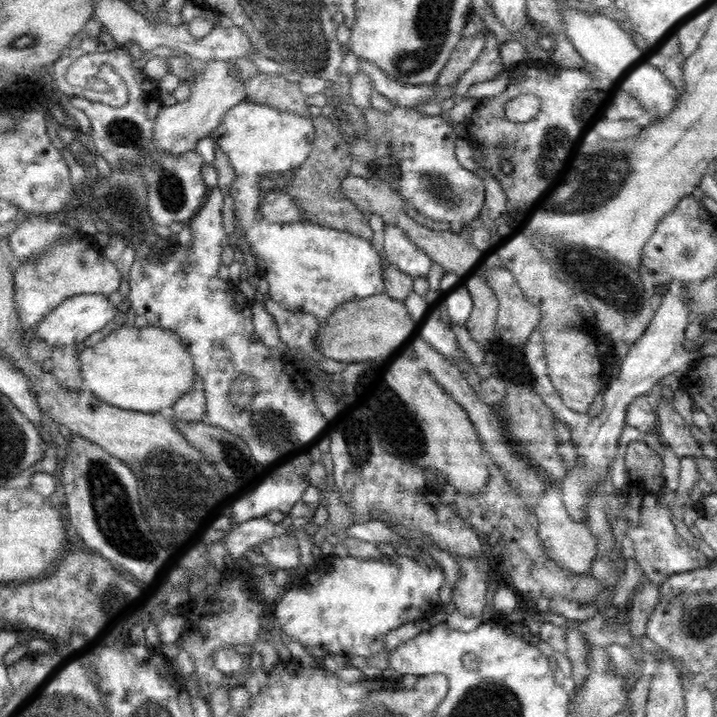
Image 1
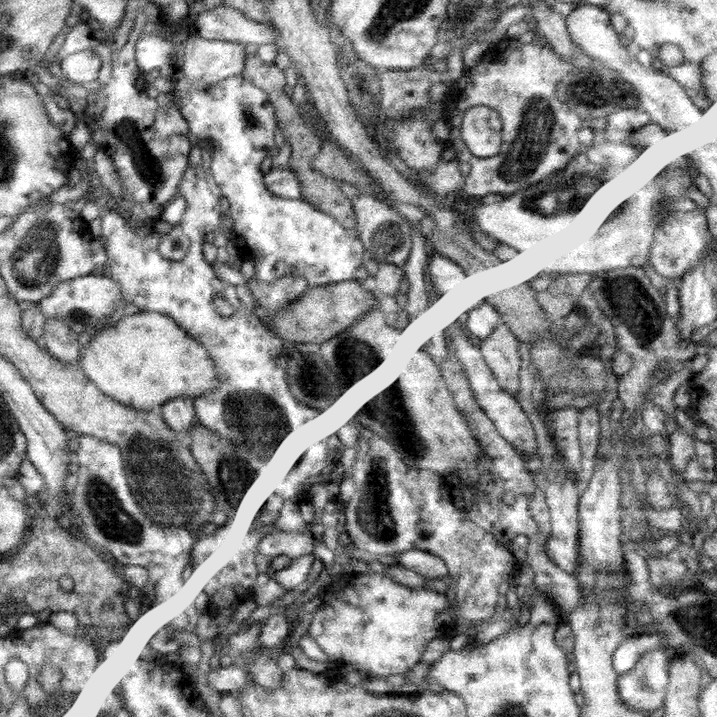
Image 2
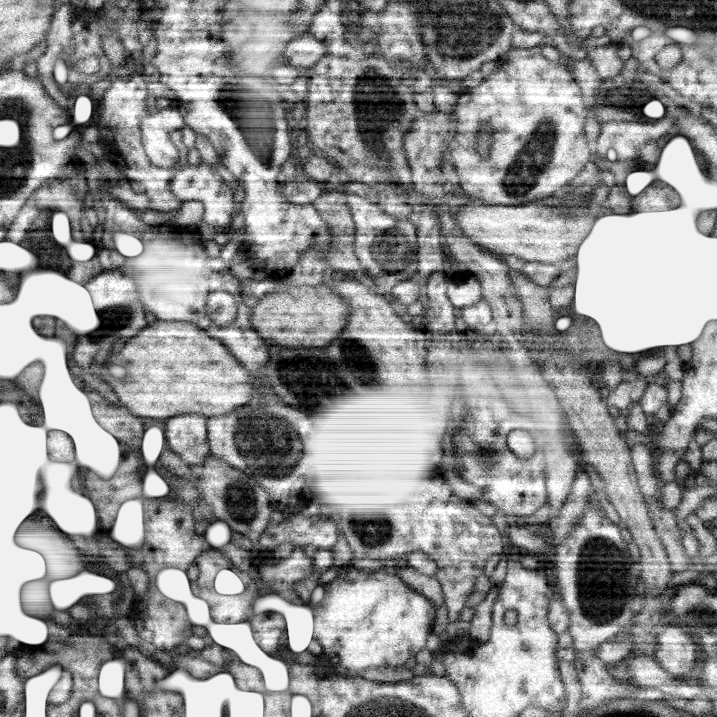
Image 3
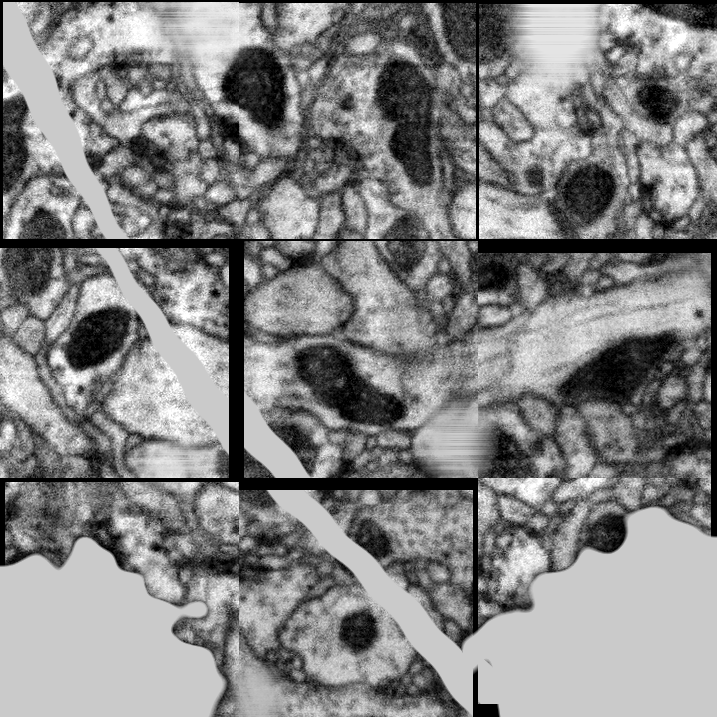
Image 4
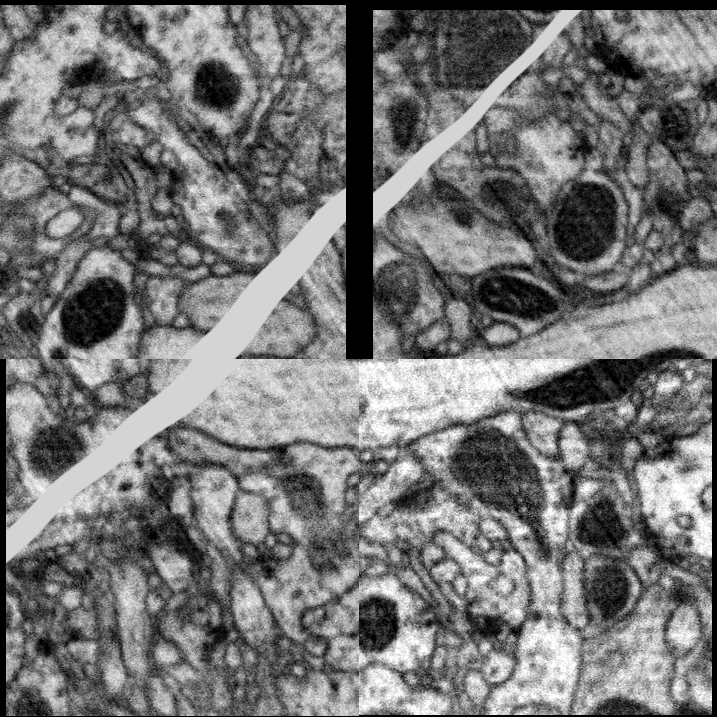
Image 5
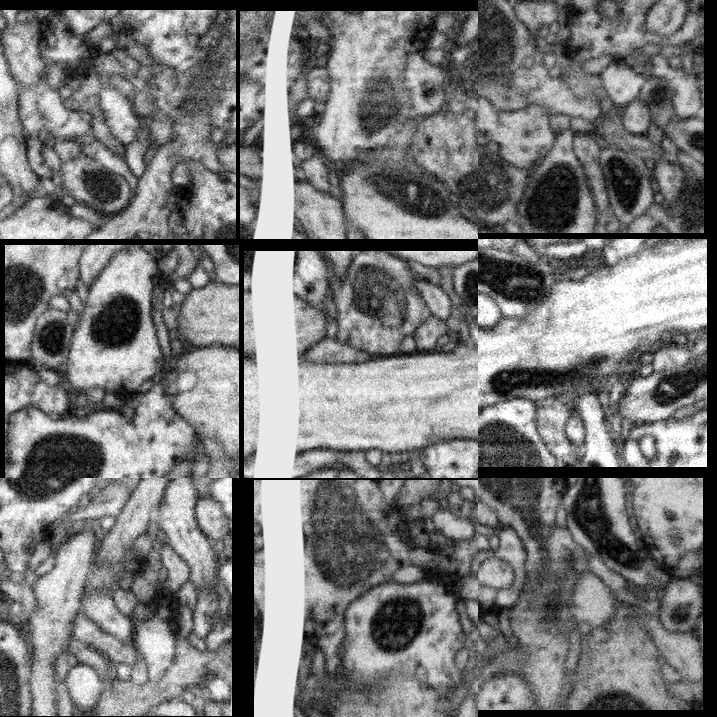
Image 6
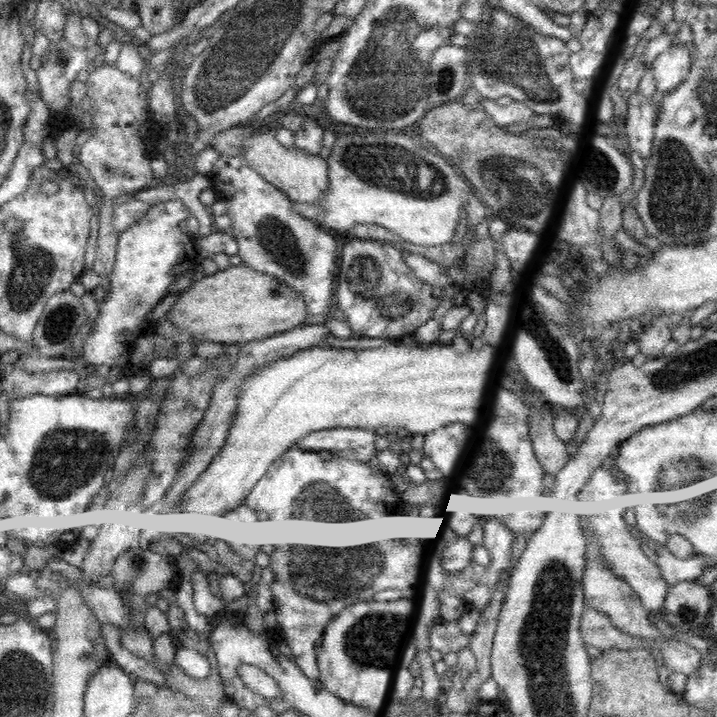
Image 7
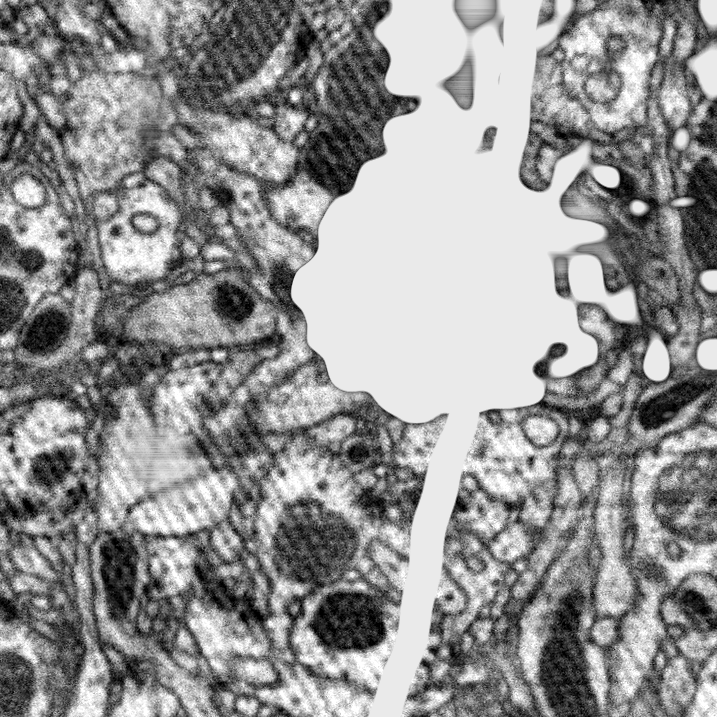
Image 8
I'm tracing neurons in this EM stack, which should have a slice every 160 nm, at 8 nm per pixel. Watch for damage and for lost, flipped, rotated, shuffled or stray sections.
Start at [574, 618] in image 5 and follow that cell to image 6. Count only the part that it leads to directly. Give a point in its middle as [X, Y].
[593, 602]

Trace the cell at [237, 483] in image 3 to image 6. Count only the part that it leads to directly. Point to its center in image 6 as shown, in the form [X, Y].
[210, 513]

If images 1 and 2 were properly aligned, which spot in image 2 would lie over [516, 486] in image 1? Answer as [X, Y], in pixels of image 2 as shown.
[531, 501]

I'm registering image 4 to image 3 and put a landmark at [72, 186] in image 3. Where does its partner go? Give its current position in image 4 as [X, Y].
[67, 192]

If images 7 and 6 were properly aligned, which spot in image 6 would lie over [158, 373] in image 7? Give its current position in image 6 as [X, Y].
[146, 387]

